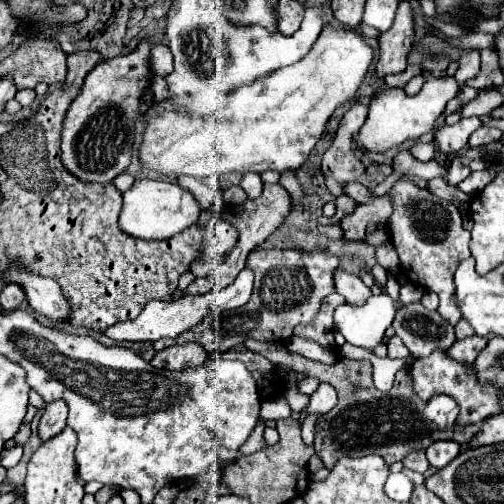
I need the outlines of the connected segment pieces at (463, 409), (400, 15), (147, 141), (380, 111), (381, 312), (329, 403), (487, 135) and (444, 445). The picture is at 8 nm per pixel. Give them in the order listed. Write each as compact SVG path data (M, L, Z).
M444 351L432 353L432 355L424 357L424 359L416 359L416 363L412 365L412 375L414 375L414 391L424 401L428 401L432 395L438 395L438 393L454 397L454 401L460 407L460 415L458 415L458 421L456 421L458 425L480 423L486 417L500 411L500 395L502 395L502 391L498 387L494 387L494 385L486 385L486 387L478 385L476 377L474 377L474 371L472 371L472 365L458 365L456 361L450 361Z
M400 1L396 19L392 27L378 35L380 59L376 63L376 77L382 79L388 73L402 73L406 69L406 55L412 47L414 29L412 29L412 5Z
M324 27L308 55L254 85L236 89L216 119L194 121L190 117L178 117L174 101L168 99L152 105L144 113L138 159L146 169L158 171L164 177L190 175L206 179L230 171L296 171L324 133L334 109L354 97L370 63L372 49L364 37L356 31Z
M424 73L426 83L420 89L420 93L416 95L406 95L404 89L388 89L382 95L378 95L376 99L372 99L370 103L370 111L366 117L366 123L362 125L362 129L356 135L356 143L368 151L374 153L384 153L390 147L402 145L408 139L418 139L420 135L428 133L434 127L434 121L440 117L440 113L444 111L446 103L450 99L454 99L460 91L458 83L454 77L432 77L430 73Z
M388 293L370 295L364 305L344 303L334 309L334 327L344 339L356 347L372 349L380 345L384 331L396 313L394 301Z
M320 383L320 387L310 395L308 413L324 413L336 405L336 391L328 383Z
M480 127L476 129L470 139L468 139L468 145L470 147L482 147L482 145L488 145L492 141L498 141L502 137L502 131L500 129L490 129L490 127Z
M436 441L426 449L426 459L432 467L444 469L460 453L460 443L456 441Z

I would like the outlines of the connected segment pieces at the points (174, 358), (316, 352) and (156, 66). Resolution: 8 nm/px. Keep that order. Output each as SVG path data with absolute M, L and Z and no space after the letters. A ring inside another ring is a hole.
M184 343L184 345L162 349L162 353L156 353L152 357L150 365L156 369L178 371L178 369L200 367L206 359L208 359L208 351L200 343Z
M292 337L288 343L286 343L286 349L292 351L292 353L300 353L308 359L314 359L314 361L320 361L320 363L326 363L326 365L334 365L338 361L338 355L332 353L330 349L322 347L320 343L312 341L312 339L306 339L306 337Z
M154 45L154 49L150 51L150 63L152 63L154 75L166 77L168 71L174 69L174 59L170 49L166 49L166 45Z

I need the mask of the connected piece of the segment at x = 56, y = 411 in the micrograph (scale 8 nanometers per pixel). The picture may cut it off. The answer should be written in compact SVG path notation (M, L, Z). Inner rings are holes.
M56 401L48 403L42 411L42 417L38 421L38 435L42 441L48 441L50 437L58 435L66 427L66 403Z

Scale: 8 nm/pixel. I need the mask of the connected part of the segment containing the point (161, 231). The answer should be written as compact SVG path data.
M134 181L134 185L126 193L122 193L122 209L118 225L124 233L132 237L160 241L166 237L174 237L180 229L194 225L198 221L198 215L200 205L180 185L166 181Z

